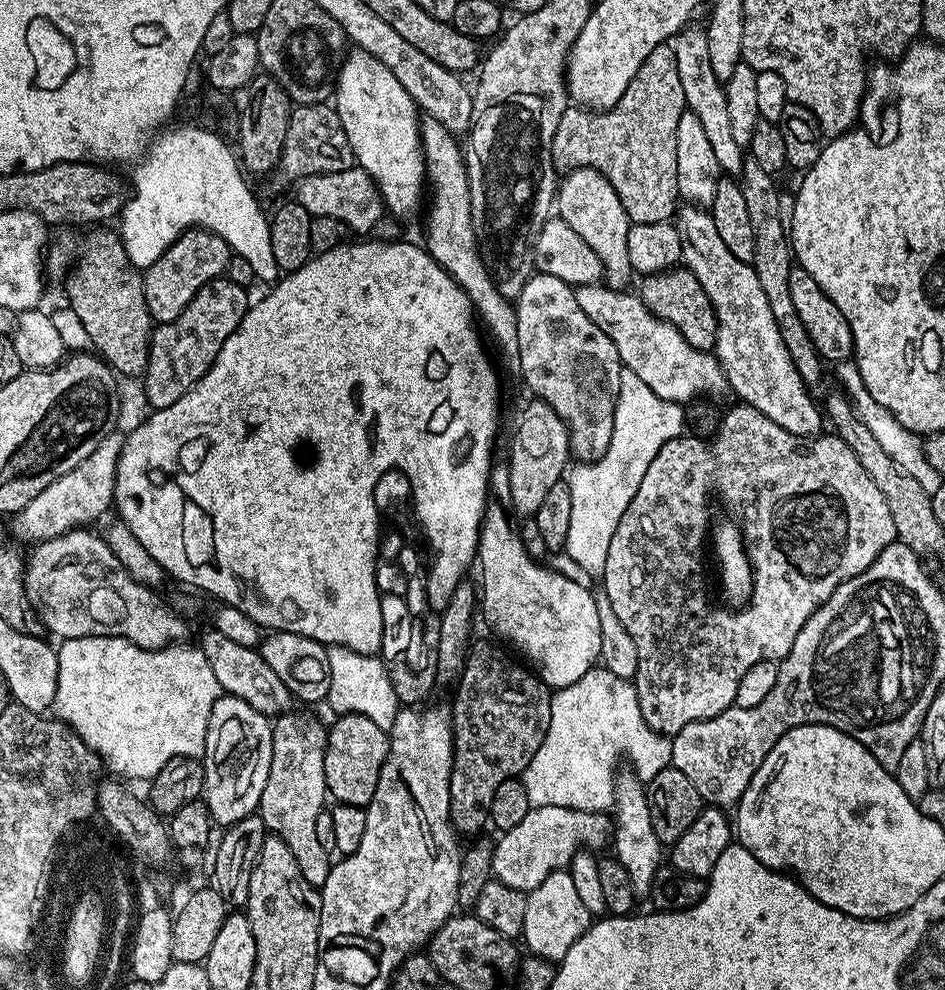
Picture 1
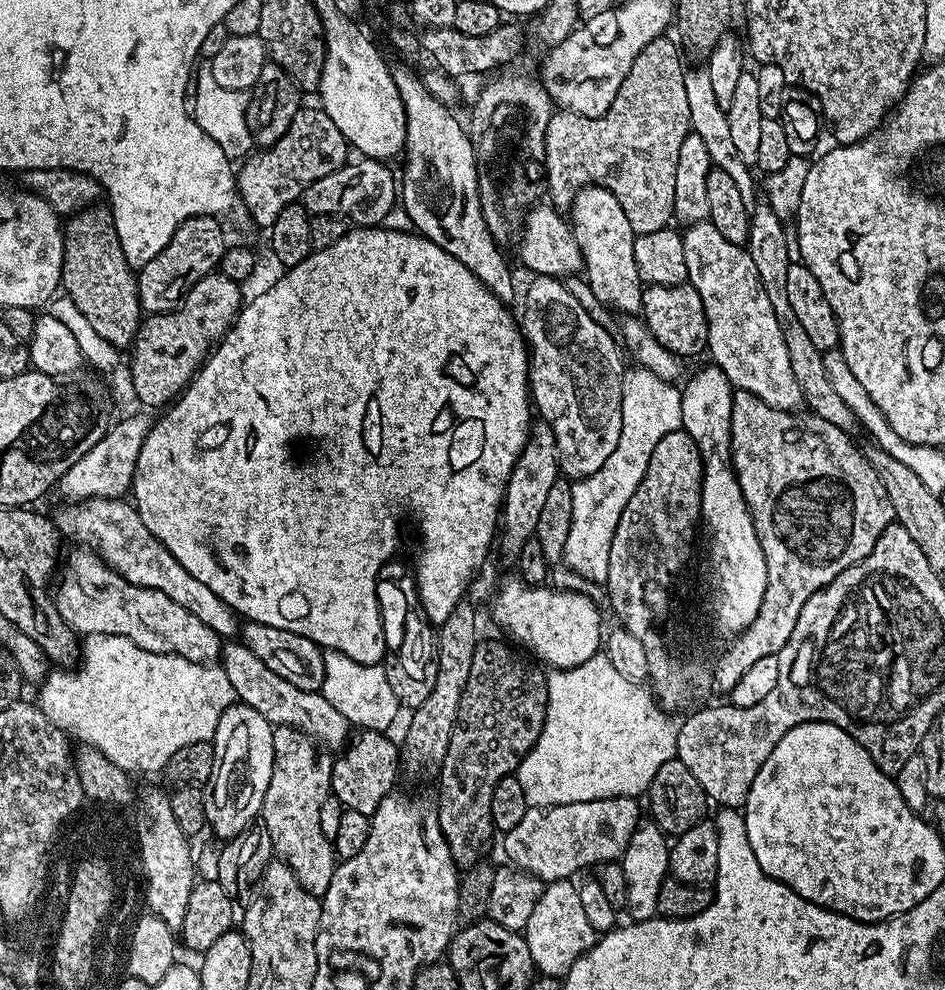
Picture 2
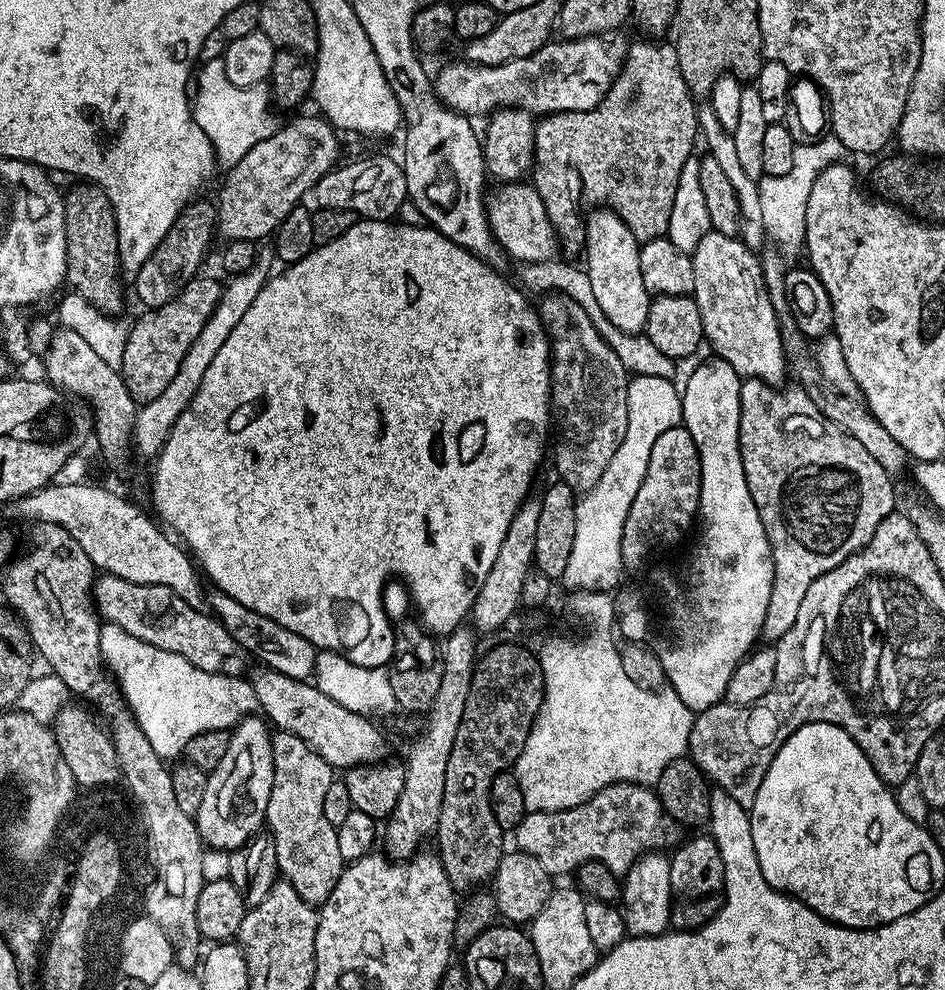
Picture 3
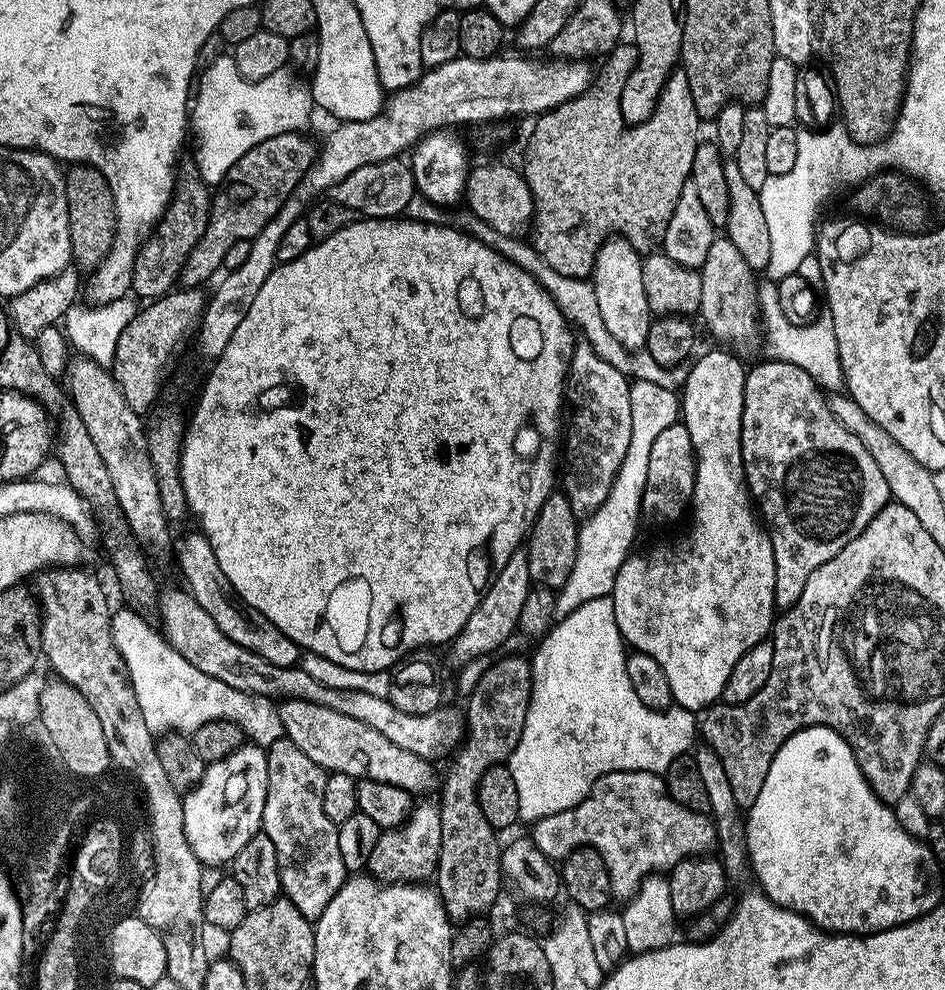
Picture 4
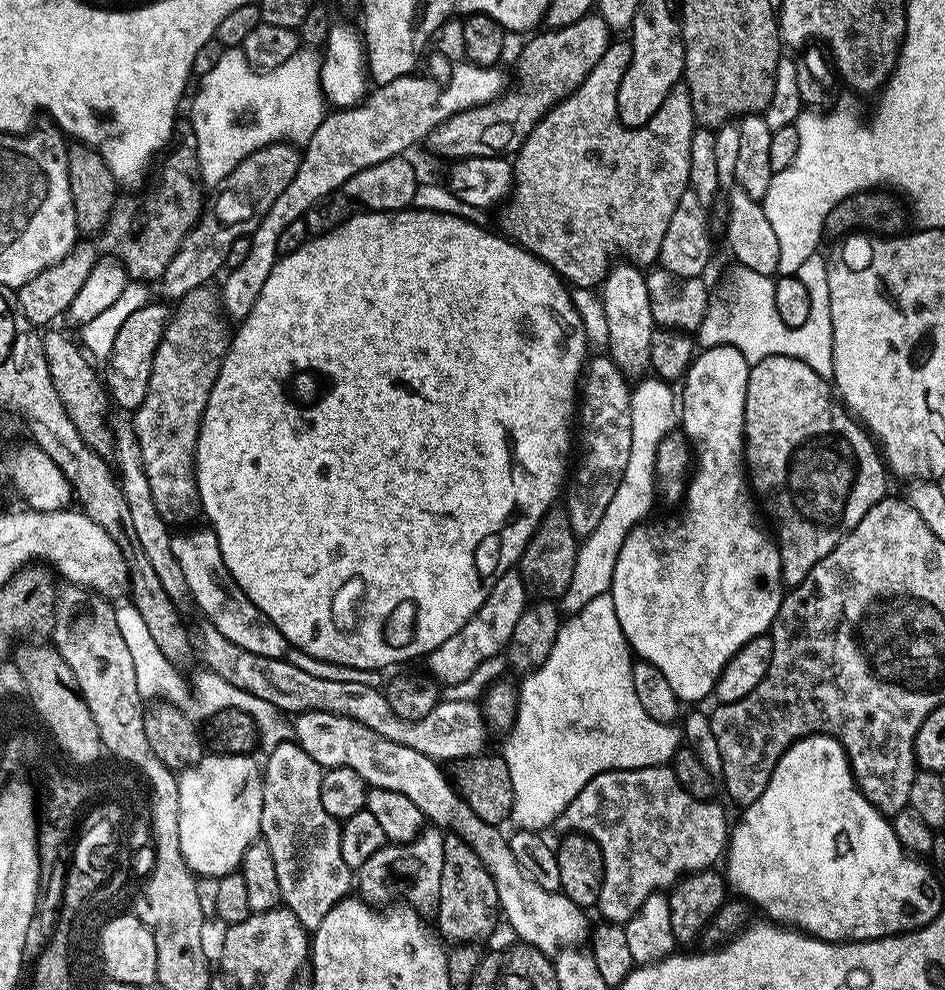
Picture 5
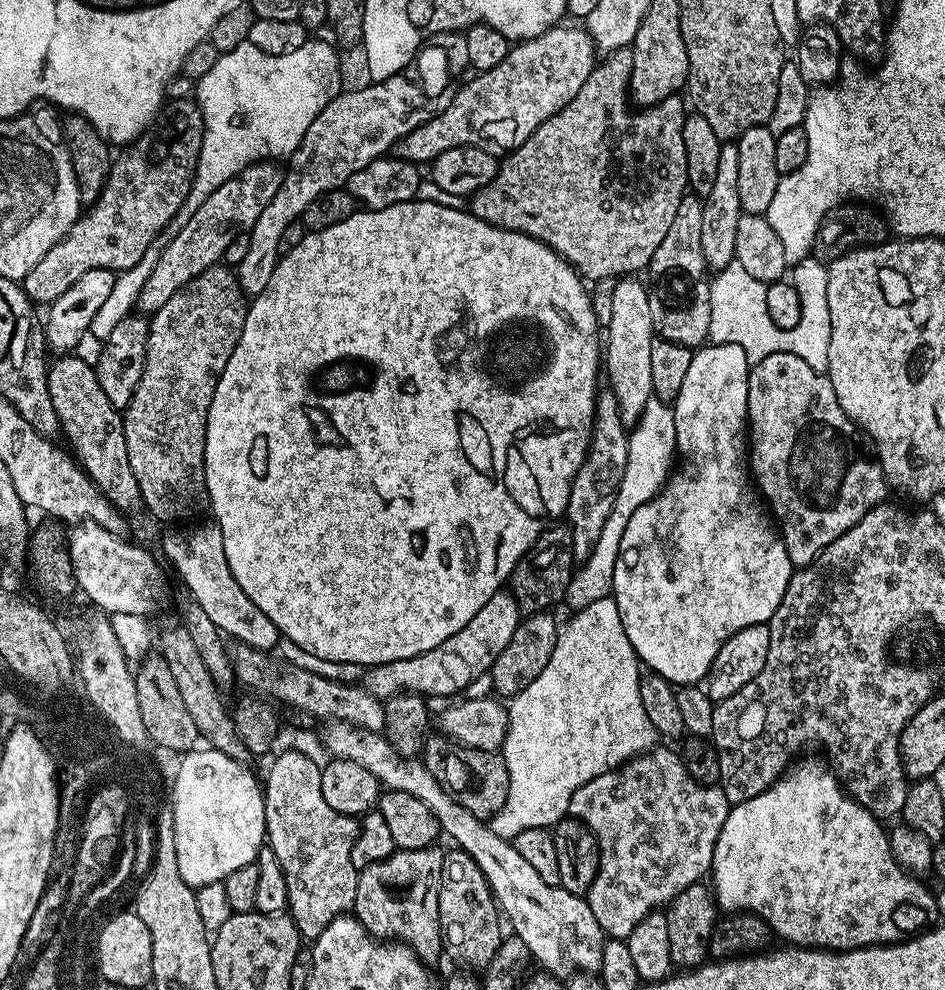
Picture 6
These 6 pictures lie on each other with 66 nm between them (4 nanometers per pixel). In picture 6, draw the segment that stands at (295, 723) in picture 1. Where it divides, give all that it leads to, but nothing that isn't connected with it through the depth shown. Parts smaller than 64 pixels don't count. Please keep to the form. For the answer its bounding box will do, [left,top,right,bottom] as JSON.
[262,752,360,942]

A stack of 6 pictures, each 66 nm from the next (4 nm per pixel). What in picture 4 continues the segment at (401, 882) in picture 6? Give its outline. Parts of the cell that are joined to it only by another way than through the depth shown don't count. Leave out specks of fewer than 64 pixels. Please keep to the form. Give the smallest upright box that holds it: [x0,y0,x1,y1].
[367,800,442,882]

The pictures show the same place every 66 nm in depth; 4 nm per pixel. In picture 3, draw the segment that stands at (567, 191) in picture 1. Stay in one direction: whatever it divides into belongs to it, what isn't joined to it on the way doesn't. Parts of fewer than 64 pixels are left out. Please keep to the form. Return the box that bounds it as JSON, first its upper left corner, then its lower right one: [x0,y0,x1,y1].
[584,210,650,334]

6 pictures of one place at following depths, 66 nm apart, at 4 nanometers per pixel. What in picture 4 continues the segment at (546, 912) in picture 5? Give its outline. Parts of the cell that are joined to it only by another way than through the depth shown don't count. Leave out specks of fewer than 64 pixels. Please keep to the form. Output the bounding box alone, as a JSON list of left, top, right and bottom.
[279,698,432,794]

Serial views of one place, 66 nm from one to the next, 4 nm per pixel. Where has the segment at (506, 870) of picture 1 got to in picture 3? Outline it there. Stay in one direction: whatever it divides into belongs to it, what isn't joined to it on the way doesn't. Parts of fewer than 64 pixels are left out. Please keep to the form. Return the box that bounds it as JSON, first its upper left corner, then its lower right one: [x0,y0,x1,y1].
[514,783,682,878]

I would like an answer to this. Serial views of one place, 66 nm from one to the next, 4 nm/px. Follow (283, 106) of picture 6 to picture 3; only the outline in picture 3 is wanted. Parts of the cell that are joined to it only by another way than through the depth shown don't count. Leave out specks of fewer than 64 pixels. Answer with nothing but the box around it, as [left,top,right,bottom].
[191,59,278,170]

